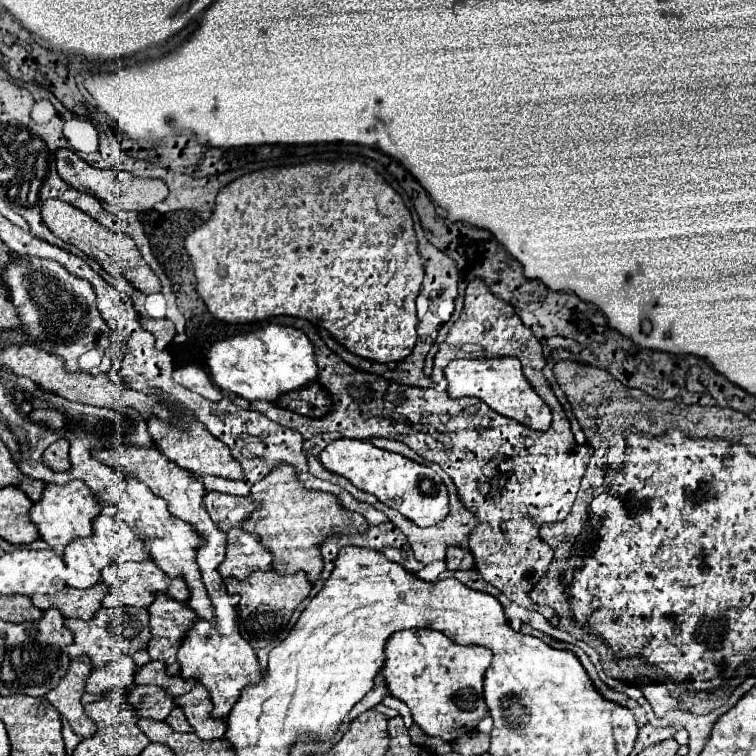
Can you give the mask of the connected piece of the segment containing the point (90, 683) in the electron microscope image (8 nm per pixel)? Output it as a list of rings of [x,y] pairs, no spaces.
[[[131,657],[111,661],[103,669],[93,669],[89,673],[89,677],[85,681],[85,691],[87,693],[103,693],[109,689],[131,687],[135,671],[137,671],[137,665],[133,663]]]

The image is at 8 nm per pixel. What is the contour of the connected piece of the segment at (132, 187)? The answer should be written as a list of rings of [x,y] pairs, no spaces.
[[[59,149],[55,153],[55,163],[57,163],[57,173],[65,183],[69,183],[73,189],[79,189],[83,193],[97,197],[99,203],[111,213],[149,211],[149,209],[153,209],[155,203],[165,201],[165,197],[167,197],[167,185],[161,179],[135,177],[135,175],[119,171],[119,169],[95,169],[89,163],[85,163],[79,155],[75,155],[71,149]]]

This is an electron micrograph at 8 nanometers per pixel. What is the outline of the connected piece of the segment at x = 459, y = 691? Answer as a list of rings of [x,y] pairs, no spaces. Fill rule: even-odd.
[[[409,629],[389,637],[381,673],[391,695],[409,707],[413,721],[421,731],[451,743],[457,737],[475,731],[479,719],[489,713],[483,699],[483,677],[491,657],[493,653],[489,649],[457,645],[435,629]]]

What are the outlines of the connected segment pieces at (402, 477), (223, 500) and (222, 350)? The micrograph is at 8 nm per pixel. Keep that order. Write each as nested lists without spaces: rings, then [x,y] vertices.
[[[359,439],[331,441],[321,451],[319,459],[327,471],[347,477],[355,487],[375,495],[379,501],[397,509],[401,515],[405,515],[419,527],[435,525],[449,513],[447,487],[443,479],[429,465],[415,463],[403,455],[383,451],[371,445],[369,441],[359,441]]]
[[[209,491],[205,495],[203,507],[209,511],[211,519],[223,527],[223,525],[237,525],[239,515],[243,523],[249,517],[249,513],[255,509],[255,501],[251,501],[249,497],[235,497],[235,495]]]
[[[275,323],[253,333],[217,341],[209,349],[207,367],[219,389],[235,393],[247,401],[277,401],[279,395],[289,393],[291,389],[301,389],[307,381],[315,381],[319,375],[315,349],[309,337],[301,329]]]

